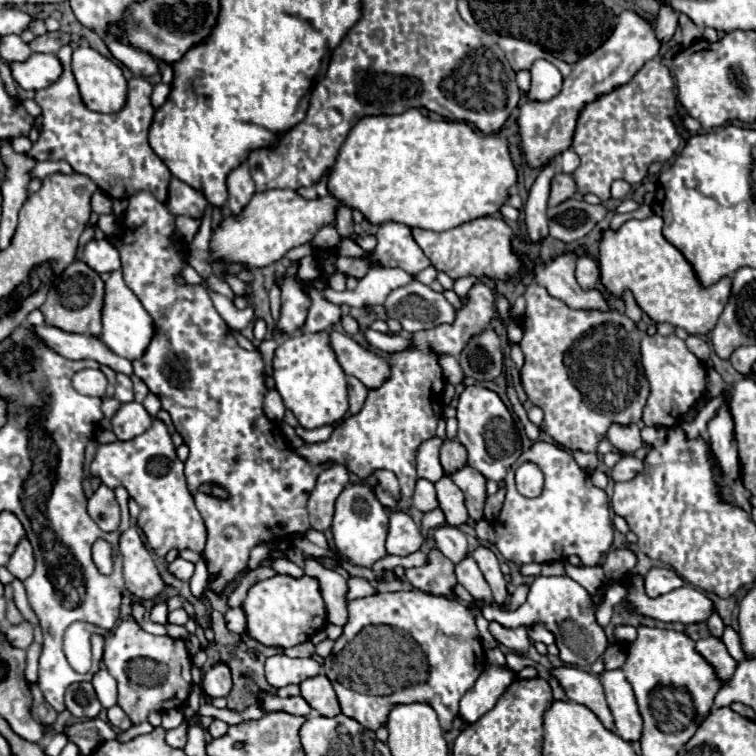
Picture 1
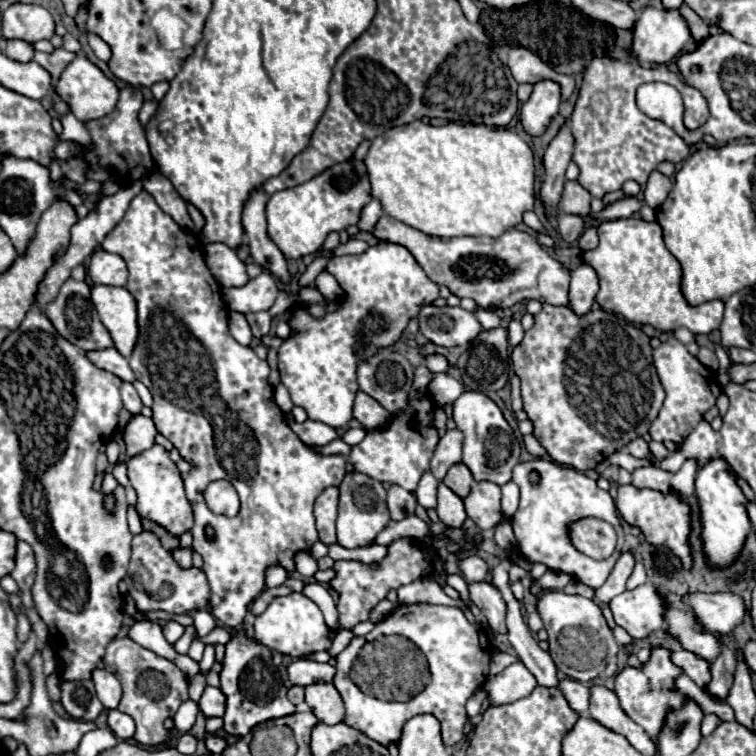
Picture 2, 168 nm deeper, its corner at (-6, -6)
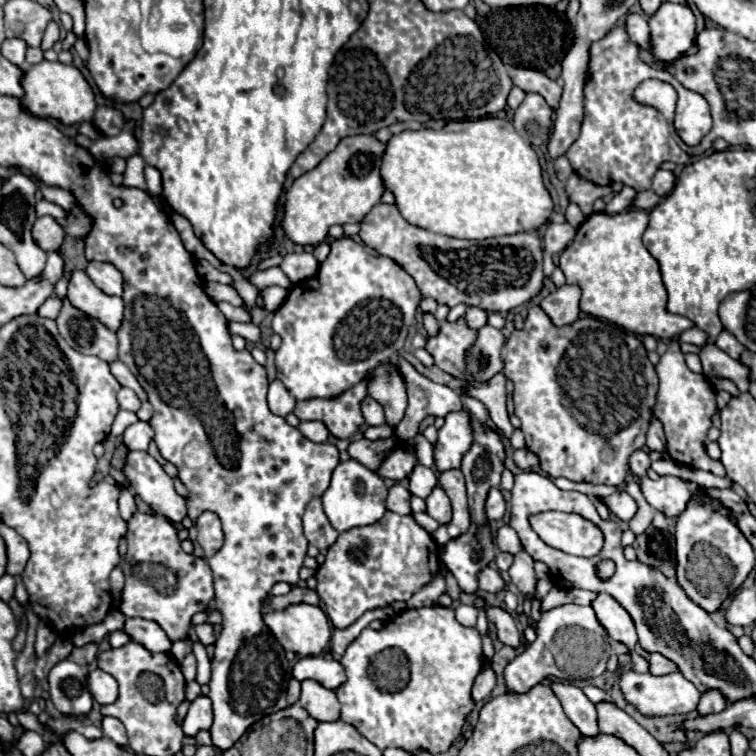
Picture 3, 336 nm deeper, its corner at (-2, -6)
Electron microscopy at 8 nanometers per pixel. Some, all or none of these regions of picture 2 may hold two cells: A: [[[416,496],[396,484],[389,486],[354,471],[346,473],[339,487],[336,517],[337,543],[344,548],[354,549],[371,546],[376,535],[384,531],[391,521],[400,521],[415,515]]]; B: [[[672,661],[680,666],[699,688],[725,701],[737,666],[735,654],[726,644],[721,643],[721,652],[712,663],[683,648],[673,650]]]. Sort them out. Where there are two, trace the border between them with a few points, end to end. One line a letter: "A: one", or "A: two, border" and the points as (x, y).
A: two, border (386, 486), (385, 502), (391, 520)
B: two, border (711, 663), (711, 679), (704, 686), (704, 689)

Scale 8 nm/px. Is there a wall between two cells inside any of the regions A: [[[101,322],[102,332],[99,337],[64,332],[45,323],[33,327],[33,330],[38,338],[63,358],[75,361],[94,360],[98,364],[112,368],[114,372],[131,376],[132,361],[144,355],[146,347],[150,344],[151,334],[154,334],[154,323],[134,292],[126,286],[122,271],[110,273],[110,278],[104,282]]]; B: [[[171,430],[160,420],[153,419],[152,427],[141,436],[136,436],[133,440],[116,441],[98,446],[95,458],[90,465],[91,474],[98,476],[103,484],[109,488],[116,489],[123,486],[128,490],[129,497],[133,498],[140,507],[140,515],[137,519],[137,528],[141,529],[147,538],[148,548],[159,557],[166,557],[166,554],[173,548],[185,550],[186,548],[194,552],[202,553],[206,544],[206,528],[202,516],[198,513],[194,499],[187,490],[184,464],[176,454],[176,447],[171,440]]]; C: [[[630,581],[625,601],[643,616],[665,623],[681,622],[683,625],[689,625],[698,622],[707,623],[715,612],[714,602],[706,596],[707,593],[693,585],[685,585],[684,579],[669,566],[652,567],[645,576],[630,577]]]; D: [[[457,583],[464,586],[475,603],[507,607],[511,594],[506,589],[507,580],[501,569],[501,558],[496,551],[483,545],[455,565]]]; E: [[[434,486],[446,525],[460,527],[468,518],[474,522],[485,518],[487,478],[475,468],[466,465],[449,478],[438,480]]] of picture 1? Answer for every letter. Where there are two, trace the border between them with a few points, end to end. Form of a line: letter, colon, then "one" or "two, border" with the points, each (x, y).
A: two, border (98, 337), (115, 353), (131, 361)
B: one
C: two, border (643, 577), (642, 588), (649, 597), (658, 597), (676, 587), (684, 585)
D: two, border (471, 555), (491, 590), (494, 603)
E: two, border (448, 478), (462, 492), (466, 512), (469, 517)

